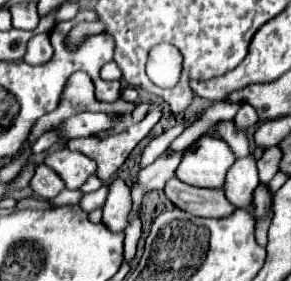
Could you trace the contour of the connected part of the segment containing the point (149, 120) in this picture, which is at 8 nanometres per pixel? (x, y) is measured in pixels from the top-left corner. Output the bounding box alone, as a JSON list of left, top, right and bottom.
[67,104,163,184]

